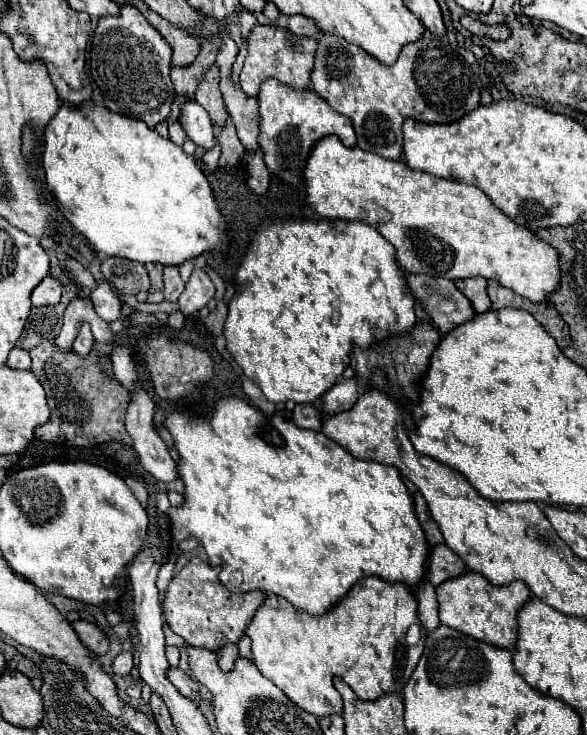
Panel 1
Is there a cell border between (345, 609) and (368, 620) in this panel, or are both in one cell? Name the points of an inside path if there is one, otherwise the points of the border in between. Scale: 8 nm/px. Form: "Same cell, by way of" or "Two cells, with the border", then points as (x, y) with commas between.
Same cell, by way of (357, 613)

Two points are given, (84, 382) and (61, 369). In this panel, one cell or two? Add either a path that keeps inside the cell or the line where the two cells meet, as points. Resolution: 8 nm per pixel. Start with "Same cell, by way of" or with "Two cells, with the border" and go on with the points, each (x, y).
Same cell, by way of (72, 374)

